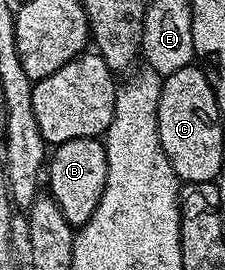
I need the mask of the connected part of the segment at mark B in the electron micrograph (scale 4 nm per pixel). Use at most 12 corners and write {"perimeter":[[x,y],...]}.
{"perimeter":[[68,140],[48,158],[50,197],[77,228],[104,196],[106,143]]}

